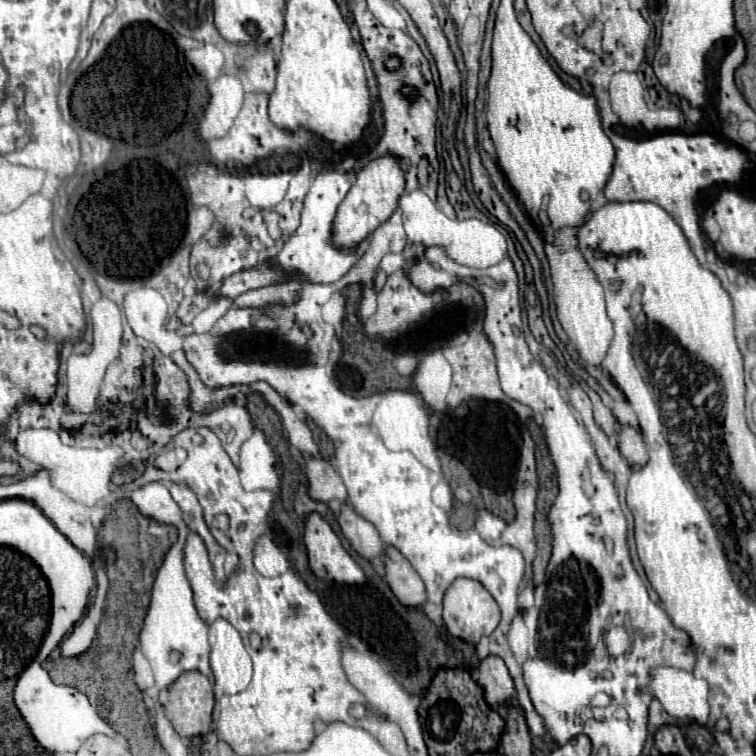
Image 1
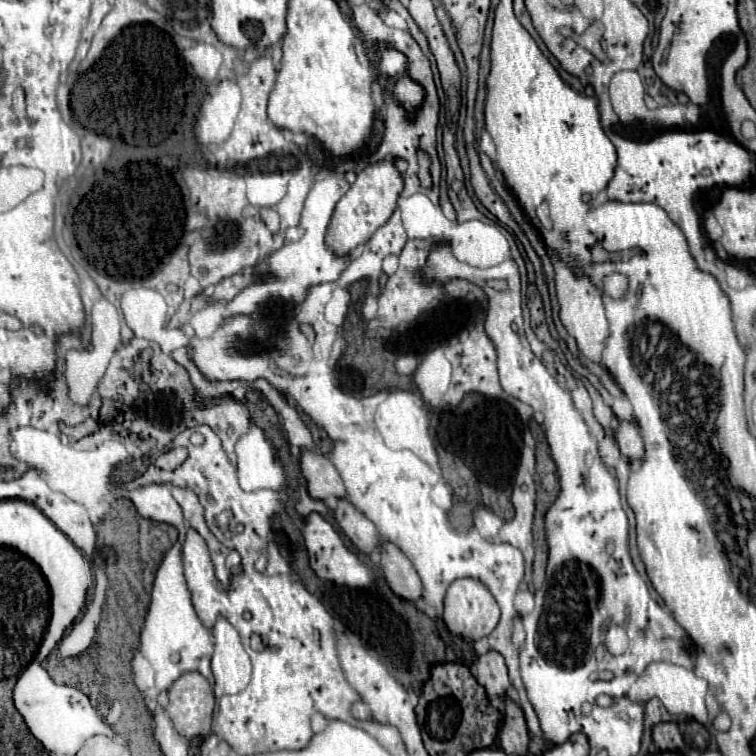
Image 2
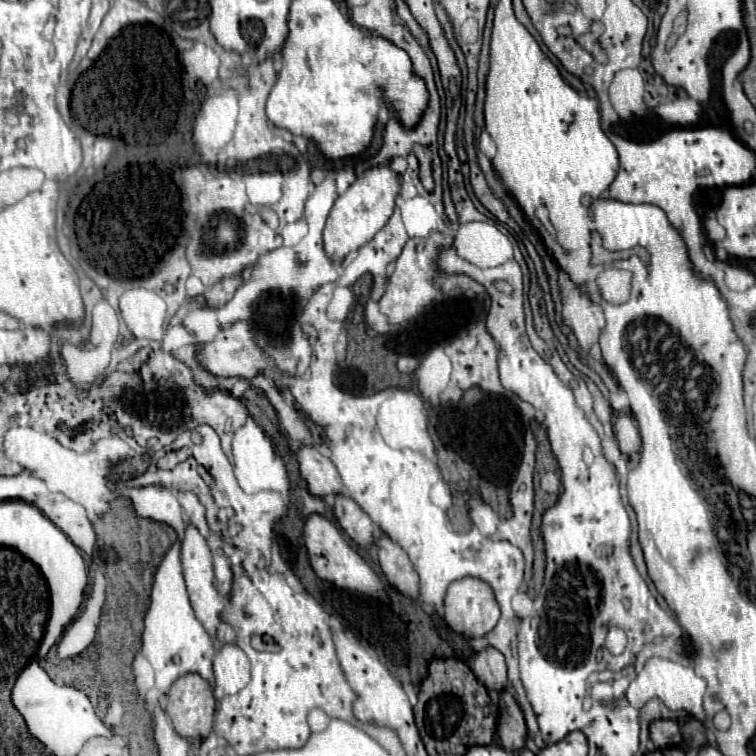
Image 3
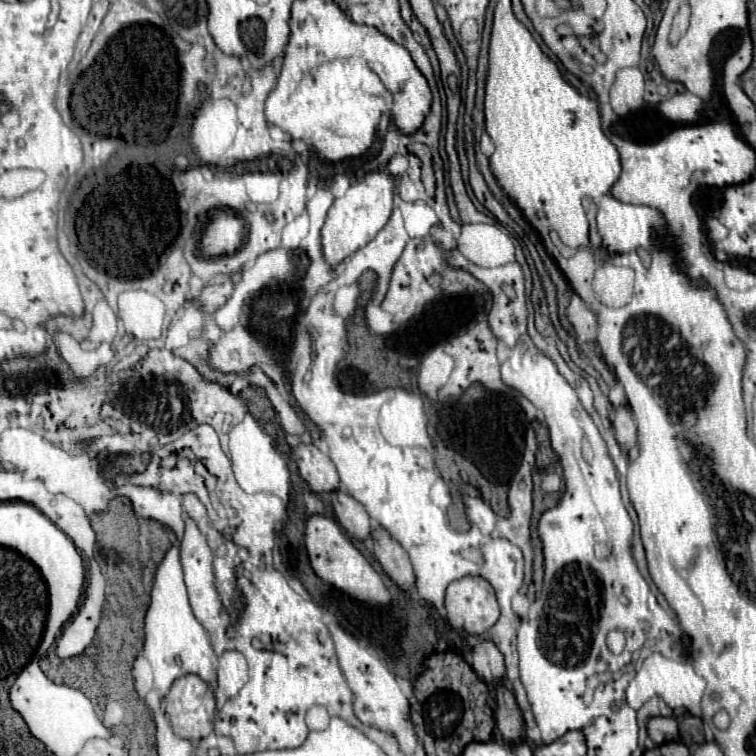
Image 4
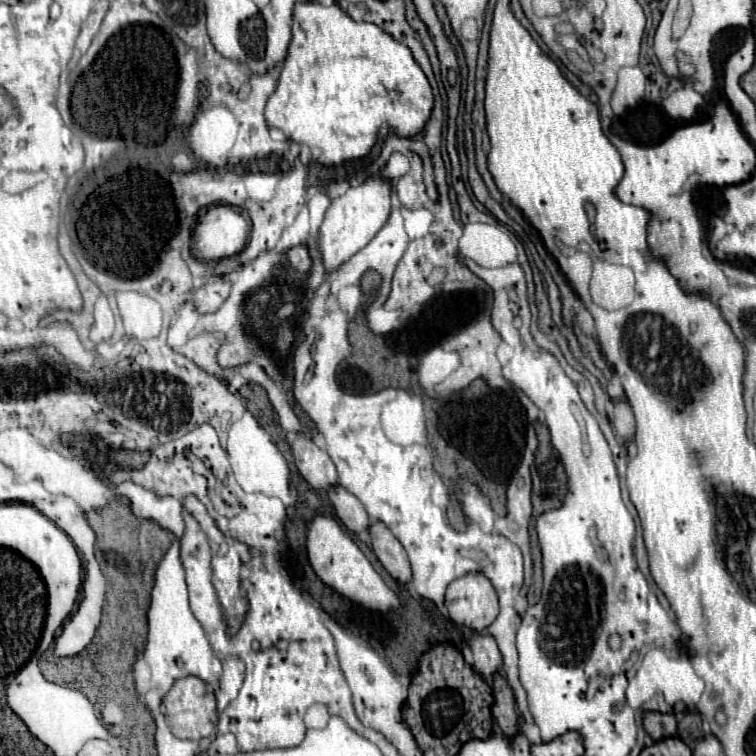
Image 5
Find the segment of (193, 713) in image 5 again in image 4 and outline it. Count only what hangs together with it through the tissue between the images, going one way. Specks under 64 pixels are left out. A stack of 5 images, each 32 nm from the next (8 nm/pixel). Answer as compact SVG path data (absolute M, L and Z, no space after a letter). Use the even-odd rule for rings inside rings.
M184 676L176 680L166 696L166 714L176 736L200 740L212 732L216 712L214 694L200 676Z

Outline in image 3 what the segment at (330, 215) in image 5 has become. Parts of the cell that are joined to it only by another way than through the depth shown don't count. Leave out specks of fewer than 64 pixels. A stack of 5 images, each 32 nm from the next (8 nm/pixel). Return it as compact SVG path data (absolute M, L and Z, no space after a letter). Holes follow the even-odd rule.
M376 166L366 170L356 182L340 196L324 226L324 250L332 262L344 260L350 252L368 244L374 234L388 222L394 210L394 200L400 190L400 176L390 170L390 166Z

